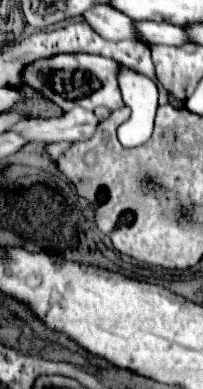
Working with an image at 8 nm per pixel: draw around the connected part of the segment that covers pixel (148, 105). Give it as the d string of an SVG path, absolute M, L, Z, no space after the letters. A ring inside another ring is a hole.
M124 70L118 76L124 106L130 108L132 116L118 128L118 140L128 146L142 146L152 136L154 114L158 108L158 86L148 76Z

